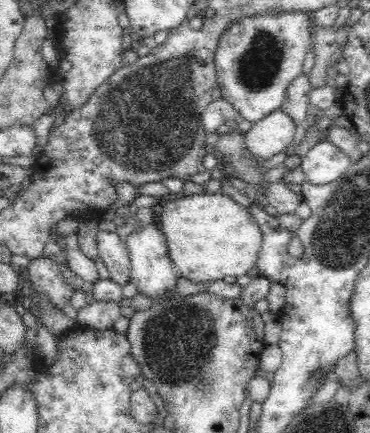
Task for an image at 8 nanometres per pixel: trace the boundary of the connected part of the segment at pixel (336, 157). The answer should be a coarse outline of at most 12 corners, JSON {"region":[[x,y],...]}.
{"region":[[325,138],[302,159],[306,180],[331,183],[349,157]]}

